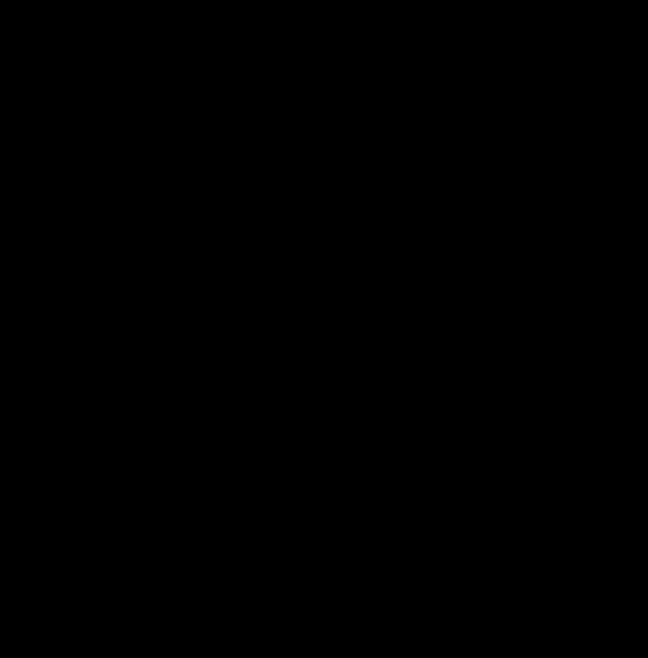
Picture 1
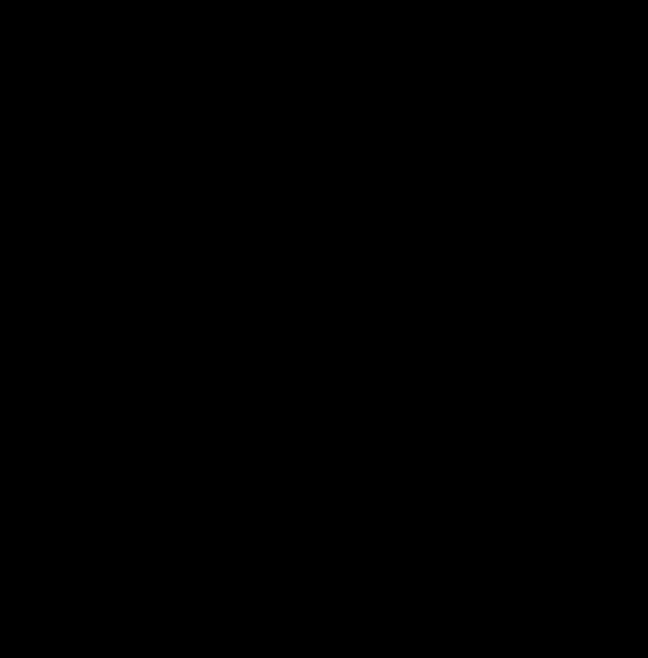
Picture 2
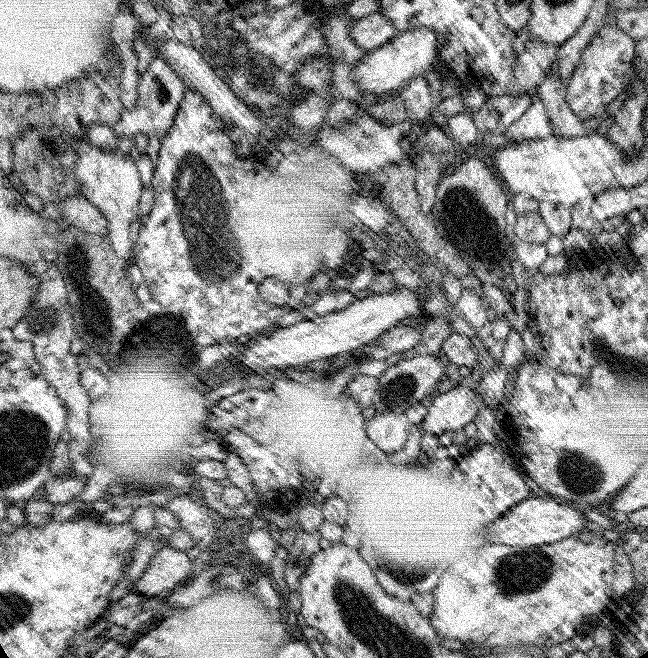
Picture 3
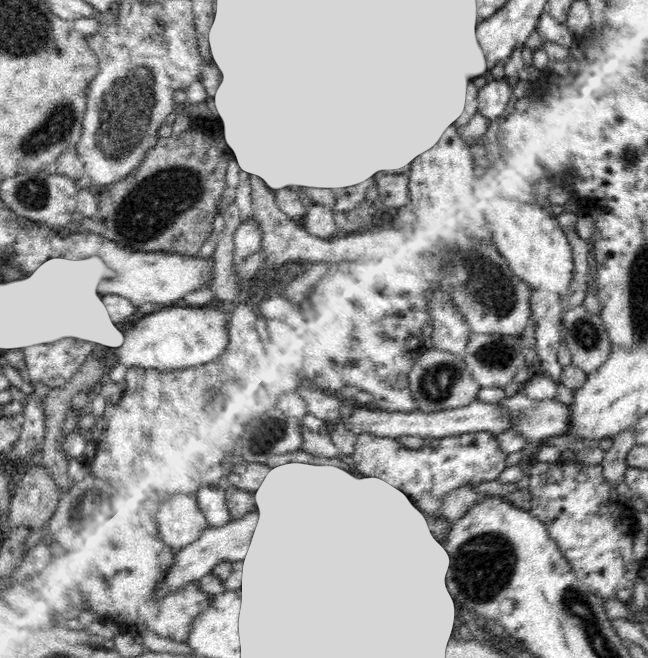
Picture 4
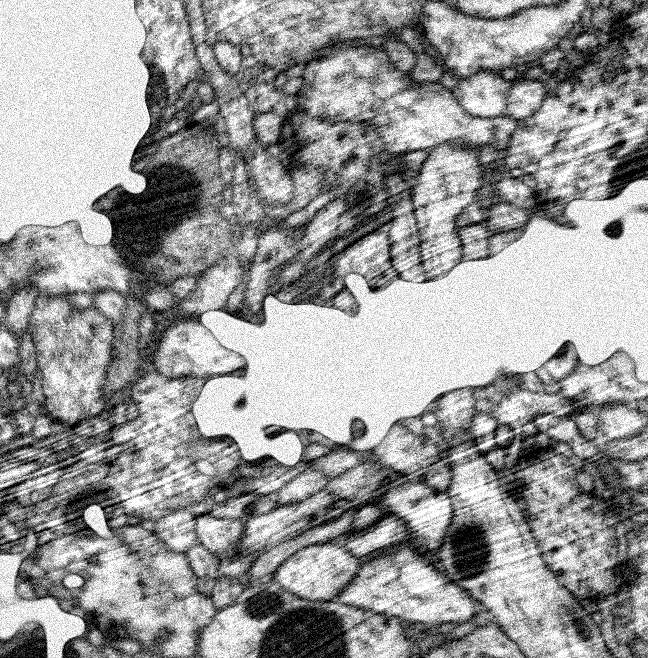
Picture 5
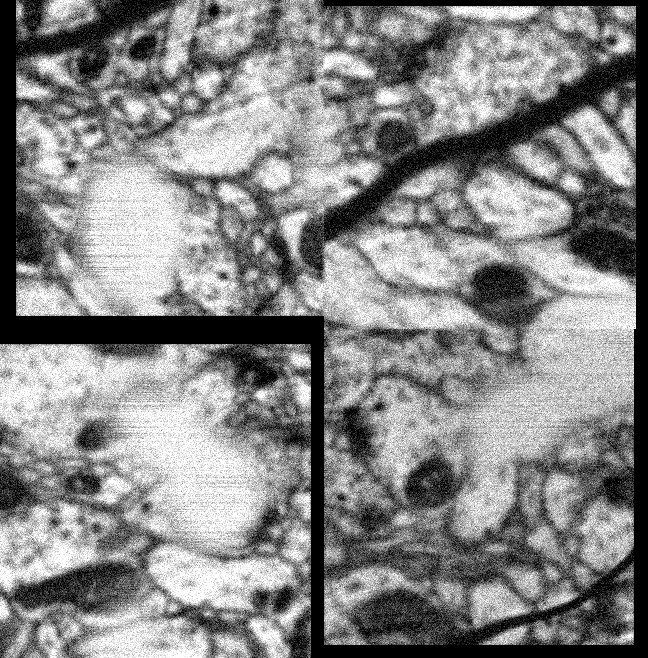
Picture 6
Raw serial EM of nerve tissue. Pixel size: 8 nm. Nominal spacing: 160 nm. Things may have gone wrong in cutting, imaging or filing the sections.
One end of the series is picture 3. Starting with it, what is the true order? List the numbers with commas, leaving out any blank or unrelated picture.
3, 5, 4, 6

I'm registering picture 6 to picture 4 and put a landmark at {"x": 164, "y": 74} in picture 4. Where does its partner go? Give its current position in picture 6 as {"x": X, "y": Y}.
{"x": 253, "y": 381}

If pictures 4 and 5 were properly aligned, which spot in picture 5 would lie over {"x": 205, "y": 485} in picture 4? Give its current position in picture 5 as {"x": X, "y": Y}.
{"x": 193, "y": 509}

